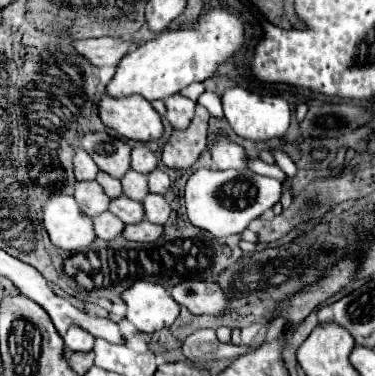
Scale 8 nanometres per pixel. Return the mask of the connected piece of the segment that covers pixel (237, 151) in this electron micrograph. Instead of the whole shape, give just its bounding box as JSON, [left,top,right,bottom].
[211,134,247,170]

